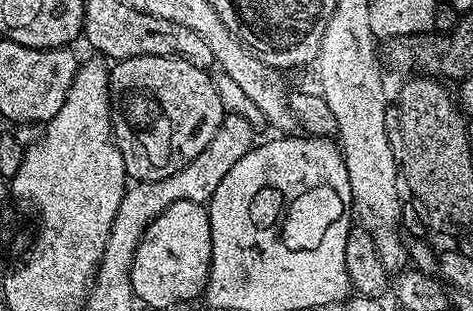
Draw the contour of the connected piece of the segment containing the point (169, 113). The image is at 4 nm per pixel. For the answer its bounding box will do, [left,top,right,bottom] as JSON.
[109,56,225,181]

